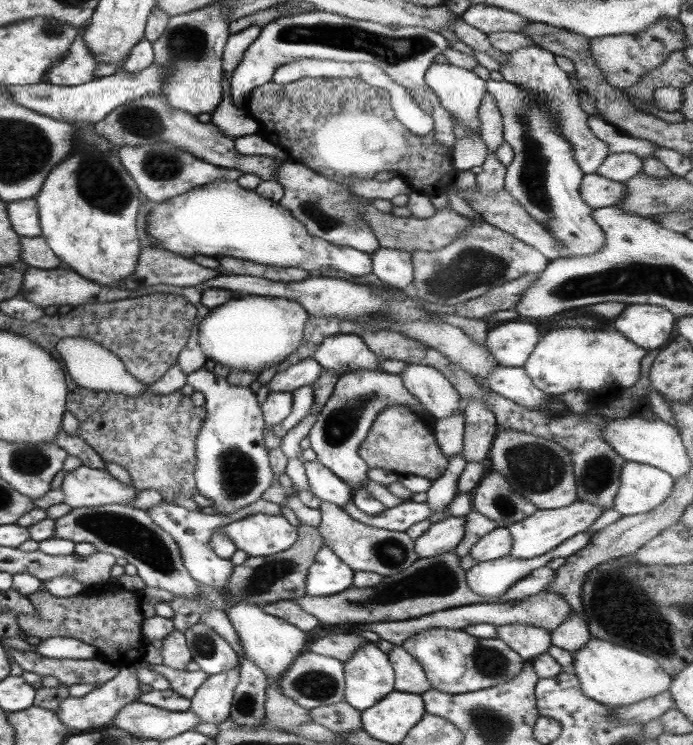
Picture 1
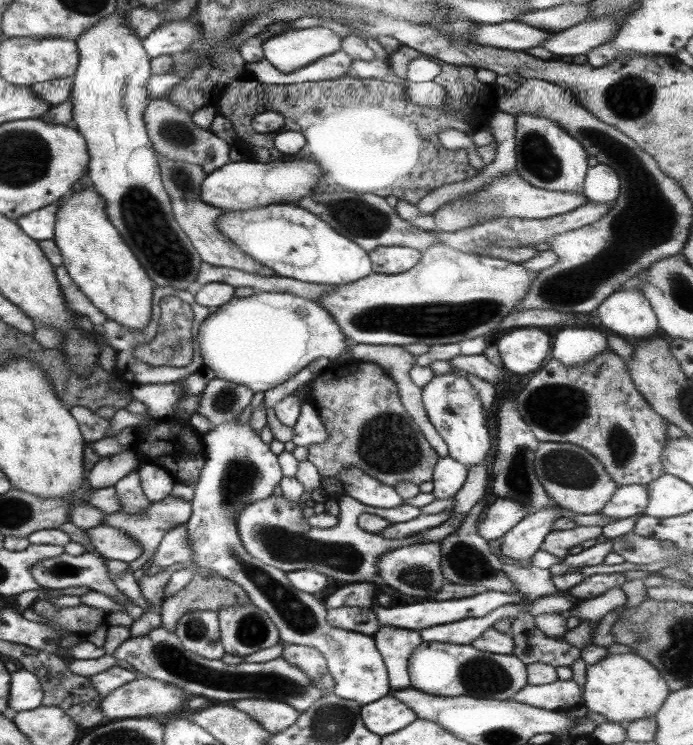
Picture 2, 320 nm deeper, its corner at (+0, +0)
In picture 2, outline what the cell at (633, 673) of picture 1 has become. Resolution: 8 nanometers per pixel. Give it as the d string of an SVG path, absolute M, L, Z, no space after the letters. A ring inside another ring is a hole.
M634 653L607 654L596 664L587 666L581 704L587 710L603 715L607 721L626 725L635 720L653 718L669 692L661 674L643 658Z

